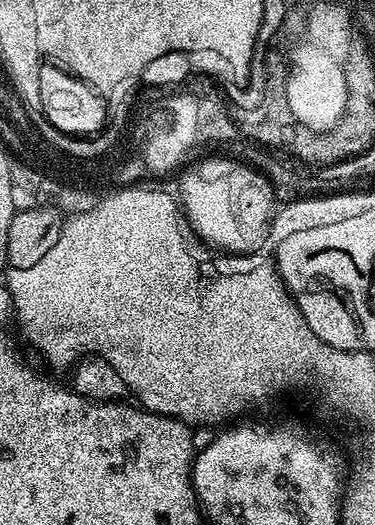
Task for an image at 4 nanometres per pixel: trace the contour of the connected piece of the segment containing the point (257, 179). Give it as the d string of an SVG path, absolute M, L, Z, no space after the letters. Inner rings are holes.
M209 158L193 166L188 165L181 178L180 205L194 229L195 235L205 244L227 254L251 254L268 241L270 224L277 209L277 197L272 181L258 169L235 160Z

